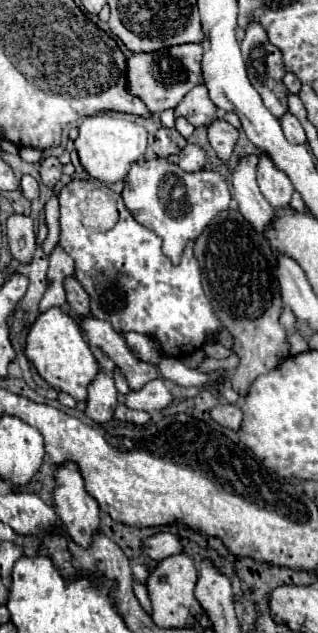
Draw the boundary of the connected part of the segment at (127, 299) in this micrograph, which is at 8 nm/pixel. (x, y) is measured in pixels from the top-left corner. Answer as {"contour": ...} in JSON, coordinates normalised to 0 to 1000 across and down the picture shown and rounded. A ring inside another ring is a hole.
{"contour":[[[226,284],[182,306],[189,392],[233,408],[233,417],[239,417],[233,436],[283,468],[283,496],[308,506],[340,506],[352,512],[352,518],[377,528],[440,524],[459,531],[484,531],[503,540],[509,556],[522,562],[566,566],[572,543],[585,553],[629,550],[642,543],[648,531],[660,531],[673,521],[686,521],[698,515],[692,515],[692,506],[679,502],[679,496],[667,496],[667,483],[660,483],[654,471],[642,468],[642,458],[629,449],[629,423],[623,423],[623,414],[604,401],[604,385],[591,385],[591,395],[579,395],[572,414],[560,420],[541,420],[541,414],[528,414],[528,408],[516,408],[516,401],[503,395],[503,385],[509,385],[503,376],[478,363],[465,363],[459,357],[447,357],[421,348],[421,341],[390,325],[390,316],[377,306],[352,303],[333,294],[308,294],[308,291],[321,291],[321,288],[308,288],[308,284]],[[308,310],[333,310],[365,319],[377,341],[352,360],[308,354],[308,348],[296,341],[302,338],[296,319],[308,319]]]}

